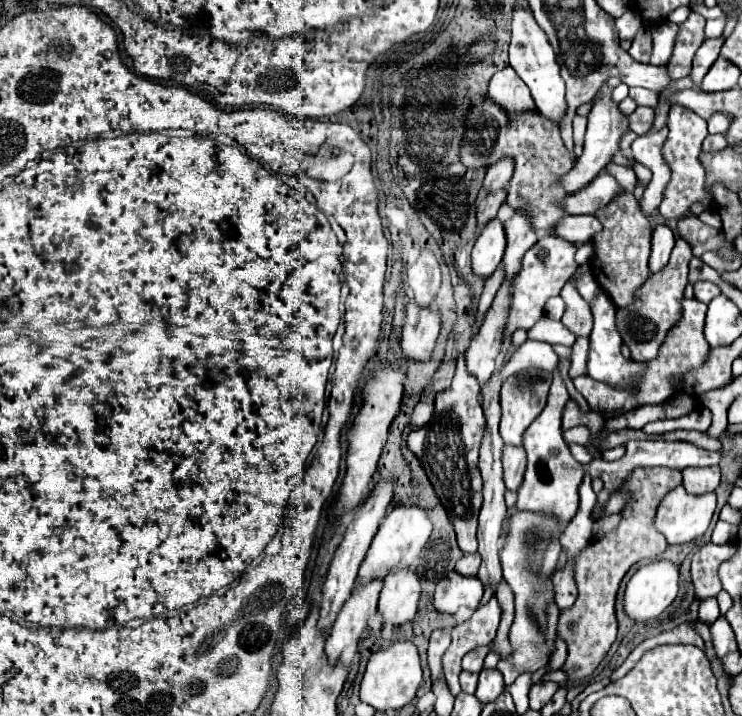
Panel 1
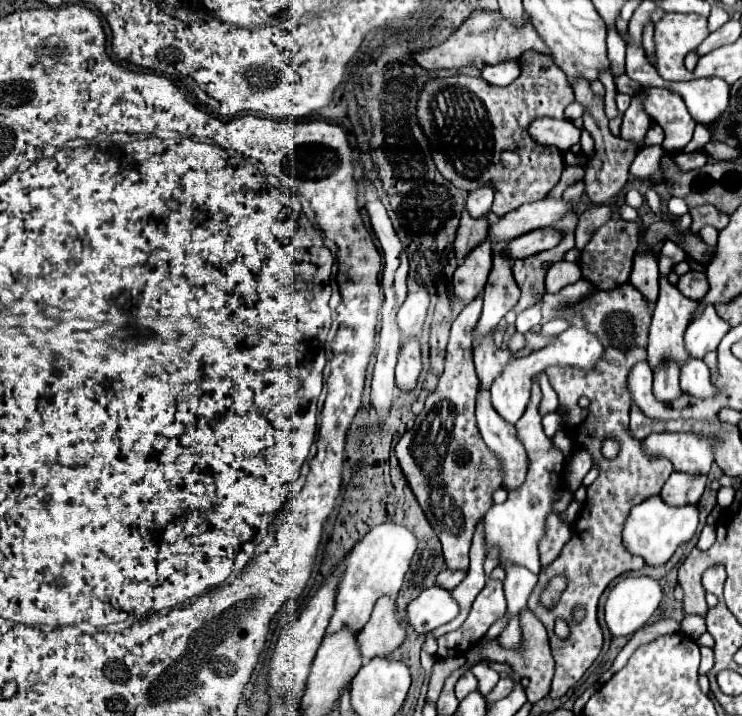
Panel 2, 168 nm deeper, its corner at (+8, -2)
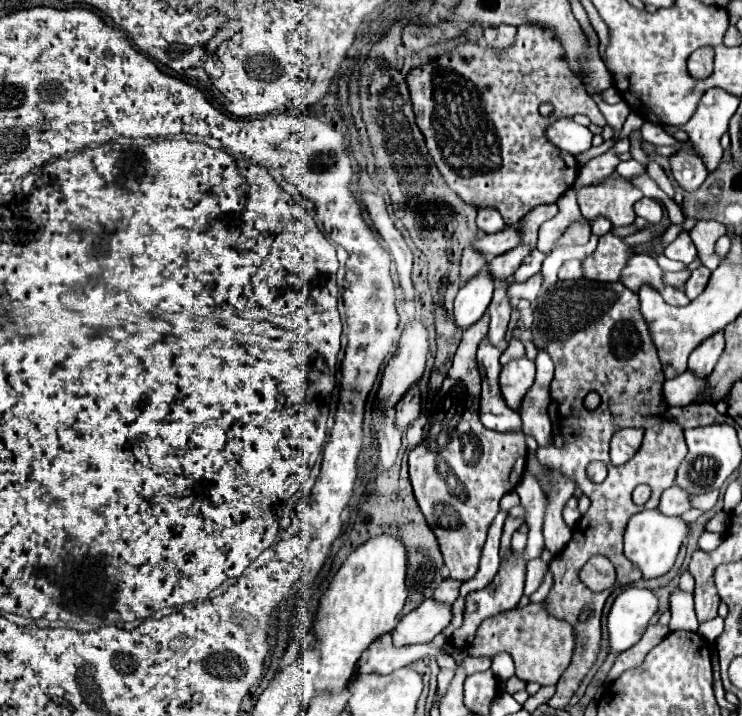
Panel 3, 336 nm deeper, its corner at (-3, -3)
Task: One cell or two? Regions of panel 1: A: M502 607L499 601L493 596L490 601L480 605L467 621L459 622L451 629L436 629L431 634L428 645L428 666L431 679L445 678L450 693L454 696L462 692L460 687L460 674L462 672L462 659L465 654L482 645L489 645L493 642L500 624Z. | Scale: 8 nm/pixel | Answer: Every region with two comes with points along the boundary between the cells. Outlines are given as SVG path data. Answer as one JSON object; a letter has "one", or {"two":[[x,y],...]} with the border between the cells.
{"A":{"two":[[449,631],[451,639],[441,656],[441,668],[444,677]]}}

